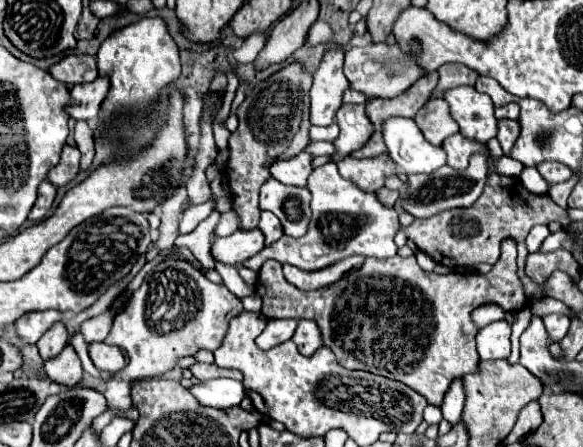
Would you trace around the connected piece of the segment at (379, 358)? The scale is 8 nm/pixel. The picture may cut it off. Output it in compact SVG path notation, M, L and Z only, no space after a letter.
M507 238L501 244L501 256L497 264L487 274L449 272L441 276L435 272L423 272L417 266L415 256L409 258L393 256L387 260L367 258L359 270L345 274L339 282L313 292L303 292L285 280L285 276L281 274L281 264L277 260L267 260L259 270L259 284L255 286L255 290L263 300L261 312L265 318L315 320L321 330L323 344L333 350L341 366L349 370L369 370L385 378L399 380L409 388L417 390L419 394L423 394L427 402L441 406L441 400L455 378L465 376L469 372L477 372L479 362L479 354L475 350L477 328L471 322L471 310L481 304L493 302L503 306L505 312L513 312L521 310L527 304L517 271L517 245L513 239Z

